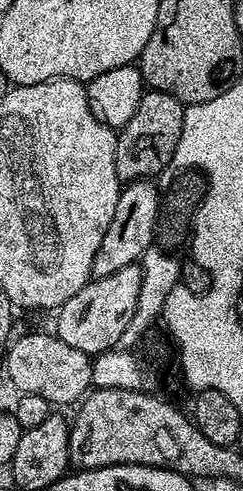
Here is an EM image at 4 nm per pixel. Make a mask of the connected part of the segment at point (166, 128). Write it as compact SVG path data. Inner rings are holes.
M147 90L143 94L140 105L136 105L136 113L132 113L132 121L117 132L116 173L119 180L146 181L154 177L150 175L158 175L170 167L172 153L176 153L176 141L180 141L184 129L185 112L184 103L166 91Z

